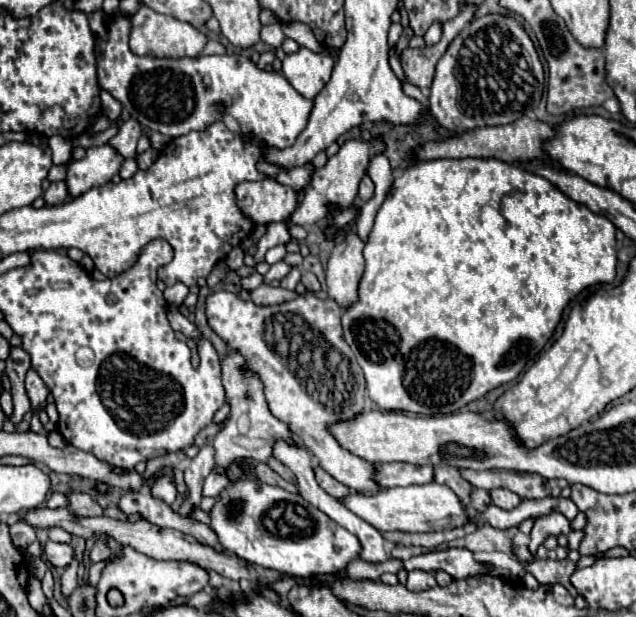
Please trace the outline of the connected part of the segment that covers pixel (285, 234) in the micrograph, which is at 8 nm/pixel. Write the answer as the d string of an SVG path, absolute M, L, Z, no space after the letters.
M273 222L273 224L269 224L267 226L267 232L265 232L265 236L259 240L259 244L257 244L257 252L255 252L255 262L259 264L259 262L263 262L265 260L265 252L269 250L269 248L273 248L273 246L277 246L277 244L287 244L291 240L291 236L289 236L289 230L287 230L287 226L283 224L283 222Z

